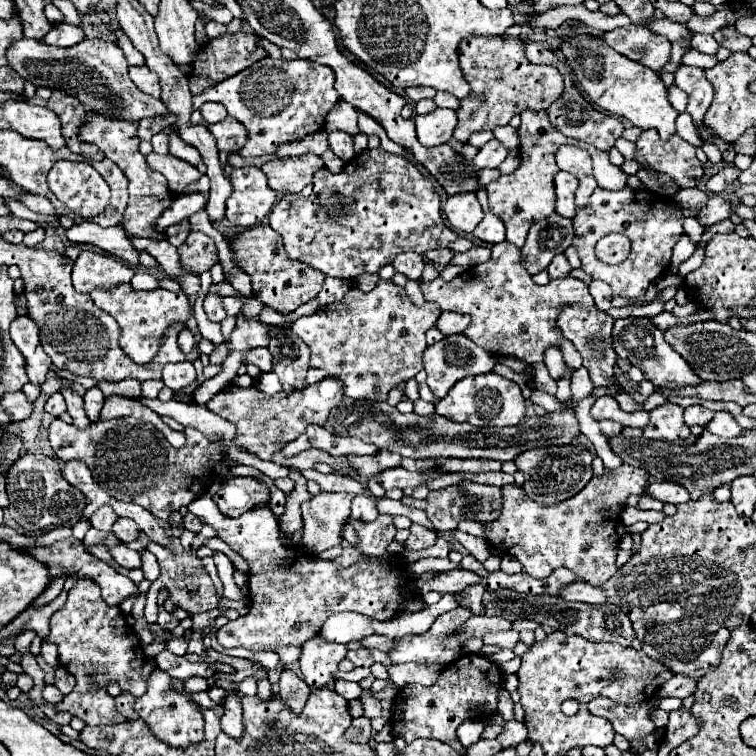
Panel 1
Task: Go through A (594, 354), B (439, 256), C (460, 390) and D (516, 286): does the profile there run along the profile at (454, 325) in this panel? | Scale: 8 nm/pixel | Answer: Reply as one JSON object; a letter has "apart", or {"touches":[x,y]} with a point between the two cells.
{"A":"apart","B":"apart","C":"apart","D":{"touches":[462,313]}}

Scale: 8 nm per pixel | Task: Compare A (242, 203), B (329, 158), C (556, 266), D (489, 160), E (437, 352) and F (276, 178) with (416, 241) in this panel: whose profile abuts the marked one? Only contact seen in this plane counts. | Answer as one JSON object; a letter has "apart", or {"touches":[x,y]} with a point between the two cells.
{"A":{"touches":[271,209]},"B":{"touches":[335,172]},"C":"apart","D":"apart","E":"apart","F":{"touches":[306,184]}}

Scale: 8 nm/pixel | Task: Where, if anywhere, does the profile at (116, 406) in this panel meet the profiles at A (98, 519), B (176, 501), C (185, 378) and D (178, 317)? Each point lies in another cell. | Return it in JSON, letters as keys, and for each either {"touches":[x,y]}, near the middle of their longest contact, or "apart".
{"A":"apart","B":{"touches":[130,417]},"C":"apart","D":"apart"}

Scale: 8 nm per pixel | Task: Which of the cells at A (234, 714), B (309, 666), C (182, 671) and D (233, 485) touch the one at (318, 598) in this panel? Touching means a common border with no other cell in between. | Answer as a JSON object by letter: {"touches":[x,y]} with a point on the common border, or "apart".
{"A":"apart","B":{"touches":[309,639]},"C":"apart","D":{"touches":[224,514]}}

